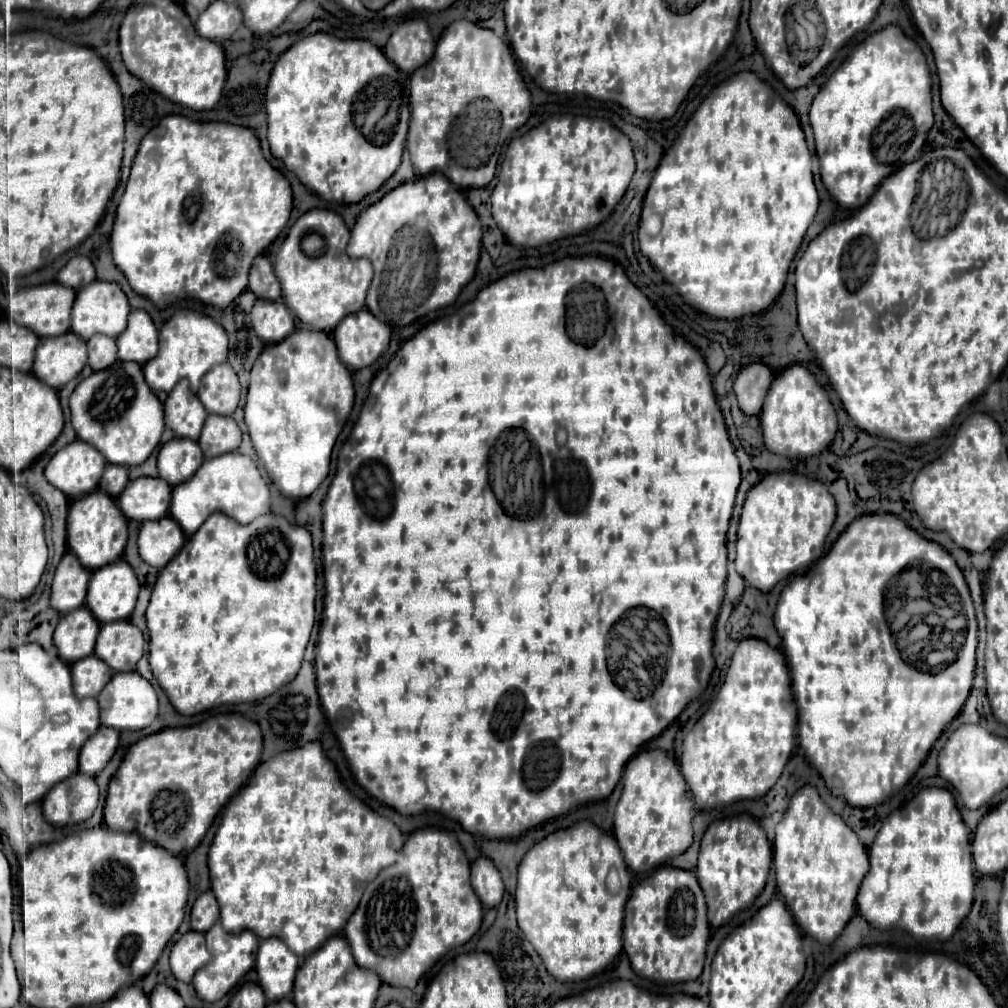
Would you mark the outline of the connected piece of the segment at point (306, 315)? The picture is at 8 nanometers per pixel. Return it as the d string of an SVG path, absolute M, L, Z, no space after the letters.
M312 209L292 225L276 253L274 273L282 285L284 303L314 331L330 333L344 315L364 309L366 291L374 275L372 263L368 263L368 259L350 259L346 255L348 239L350 229L340 215L326 209Z

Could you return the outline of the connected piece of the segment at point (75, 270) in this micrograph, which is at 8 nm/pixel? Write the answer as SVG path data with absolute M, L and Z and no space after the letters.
M74 257L56 277L56 281L64 287L70 287L74 291L86 287L88 283L92 283L96 279L94 273L94 265L86 259L86 257Z

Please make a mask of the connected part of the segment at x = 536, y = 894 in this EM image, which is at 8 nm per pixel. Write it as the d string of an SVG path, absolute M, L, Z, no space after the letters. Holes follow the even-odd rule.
M584 821L576 823L570 829L562 829L558 833L548 835L544 841L536 843L518 867L518 887L516 887L516 915L518 927L528 935L532 947L542 957L548 973L562 983L584 981L596 973L602 973L620 953L622 953L622 919L624 919L624 905L630 895L632 875L622 865L620 847L616 847L616 839L600 831L594 823ZM610 869L618 869L622 891L608 893L606 877Z

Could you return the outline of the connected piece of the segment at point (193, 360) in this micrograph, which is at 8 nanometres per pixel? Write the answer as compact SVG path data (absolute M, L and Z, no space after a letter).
M178 311L160 331L160 351L152 363L144 365L144 377L152 391L172 391L180 379L188 379L192 391L200 387L200 379L214 365L224 363L228 357L228 335L210 317L196 311Z

